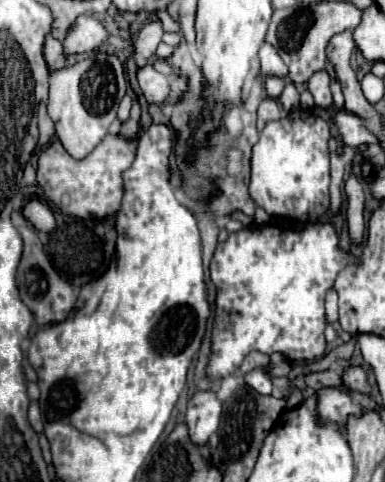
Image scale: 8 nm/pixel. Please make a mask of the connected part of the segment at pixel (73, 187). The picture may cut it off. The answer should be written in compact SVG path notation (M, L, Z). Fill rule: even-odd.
M107 135L85 159L73 159L59 141L53 141L41 155L37 167L37 185L49 201L63 213L73 217L115 217L123 199L123 171L135 161L137 139Z

